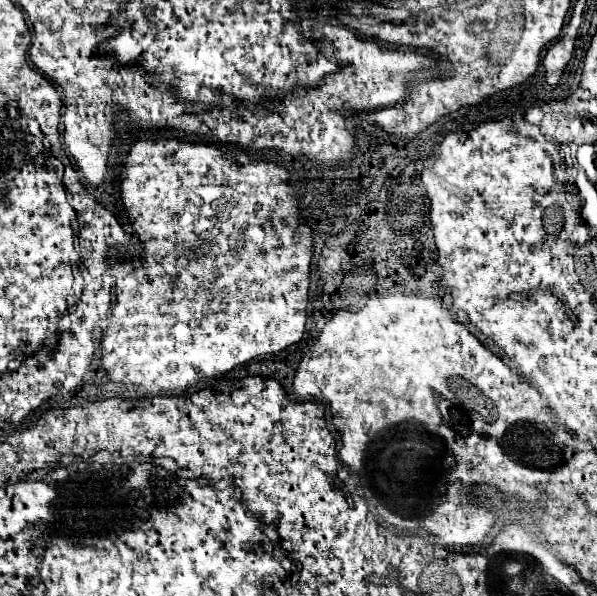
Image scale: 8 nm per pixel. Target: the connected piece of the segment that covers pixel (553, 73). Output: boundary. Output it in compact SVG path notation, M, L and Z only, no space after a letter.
M564 28L564 32L560 34L558 42L554 42L544 60L542 60L542 66L546 68L546 82L550 86L556 86L560 82L560 76L562 76L562 70L566 68L568 60L572 58L572 50L574 50L574 28Z

